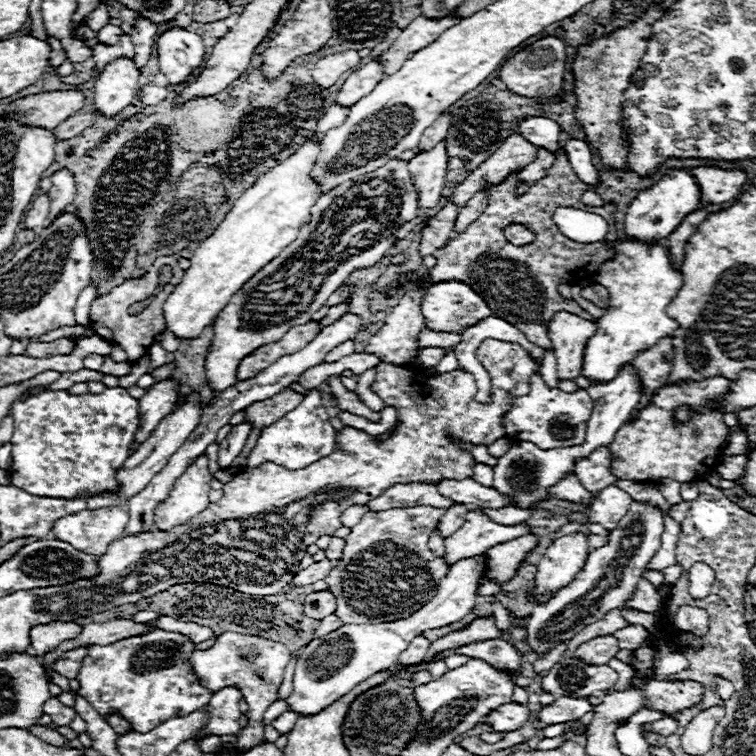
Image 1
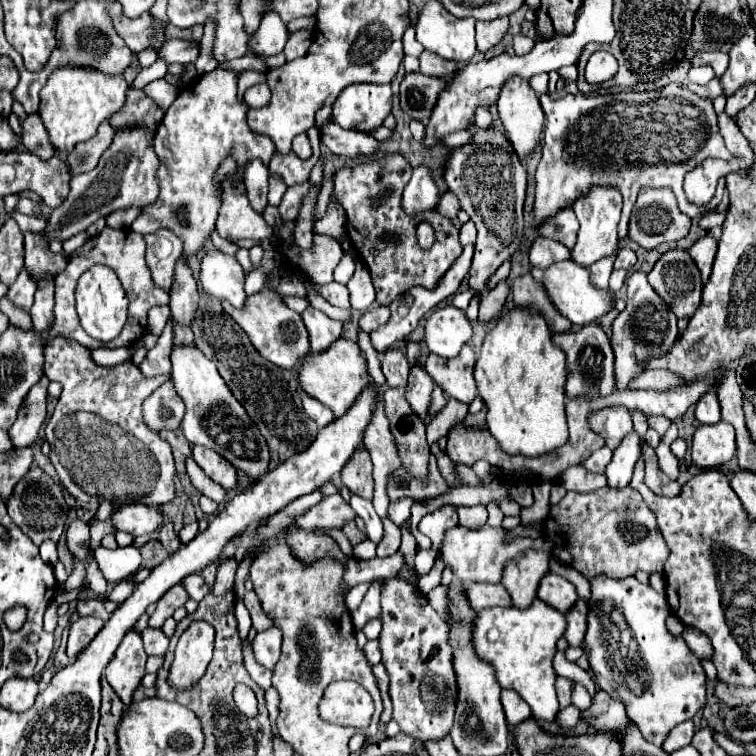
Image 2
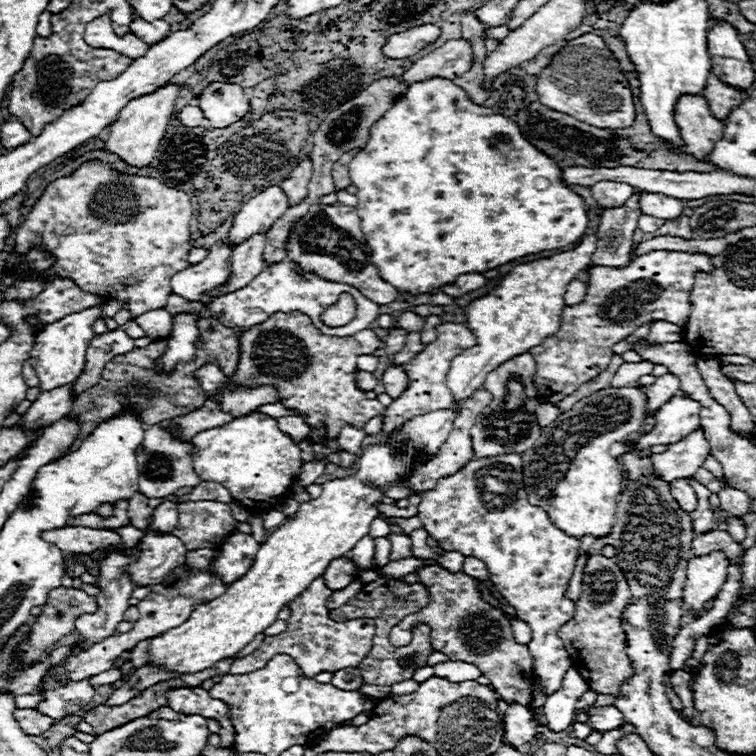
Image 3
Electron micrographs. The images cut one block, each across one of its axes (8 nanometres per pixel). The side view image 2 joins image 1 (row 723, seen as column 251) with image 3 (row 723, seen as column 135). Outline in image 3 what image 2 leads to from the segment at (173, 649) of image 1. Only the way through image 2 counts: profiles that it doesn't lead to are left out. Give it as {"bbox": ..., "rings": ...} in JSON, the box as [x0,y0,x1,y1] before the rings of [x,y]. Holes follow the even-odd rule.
{"bbox":[168,688,232,744],"rings":[[[176,688],[168,692],[168,706],[182,714],[200,714],[204,718],[216,718],[222,724],[222,744],[232,744],[232,732],[228,718],[228,706],[222,700],[210,698],[206,690],[198,688]]]}

